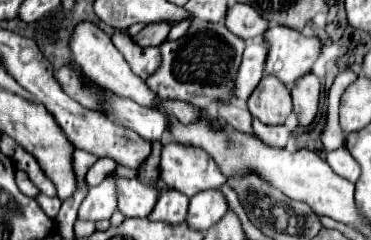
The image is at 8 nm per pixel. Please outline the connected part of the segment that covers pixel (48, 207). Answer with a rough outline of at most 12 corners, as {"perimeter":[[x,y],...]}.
{"perimeter":[[42,193],[36,197],[50,219],[58,215],[62,205],[58,197],[46,197]]}

